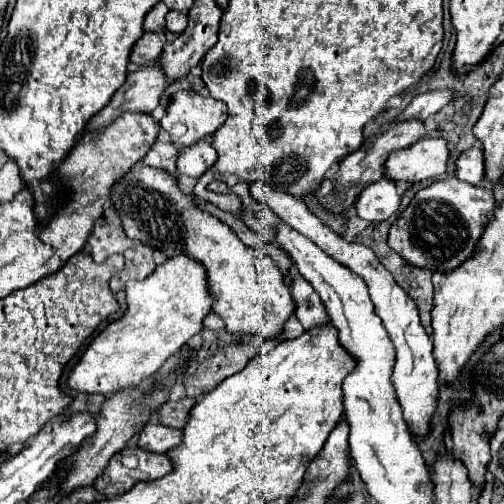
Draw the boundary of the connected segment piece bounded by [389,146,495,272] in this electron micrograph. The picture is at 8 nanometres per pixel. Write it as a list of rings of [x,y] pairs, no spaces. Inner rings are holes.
[[[473,146],[457,160],[457,178],[445,178],[419,190],[389,230],[389,246],[409,264],[433,272],[451,272],[463,264],[495,214],[493,190],[485,182],[483,150]]]

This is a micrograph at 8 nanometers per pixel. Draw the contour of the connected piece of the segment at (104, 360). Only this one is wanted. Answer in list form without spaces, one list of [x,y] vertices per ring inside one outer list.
[[[179,254],[173,258],[167,258],[163,264],[157,266],[157,270],[141,280],[141,282],[129,282],[127,284],[127,312],[121,320],[115,320],[109,324],[85,350],[77,366],[69,374],[69,386],[81,392],[89,394],[113,394],[123,388],[133,388],[143,384],[145,380],[151,380],[155,372],[171,358],[175,356],[181,346],[185,346],[195,334],[199,334],[205,326],[203,320],[213,310],[213,302],[217,298],[209,290],[209,282],[205,276],[205,266],[197,260],[193,260],[189,254]]]

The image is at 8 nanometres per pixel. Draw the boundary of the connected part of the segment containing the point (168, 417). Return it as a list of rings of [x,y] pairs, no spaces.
[[[183,398],[179,402],[165,402],[159,408],[159,422],[169,426],[169,428],[179,428],[183,430],[185,424],[189,422],[191,408],[195,406],[195,398]]]

